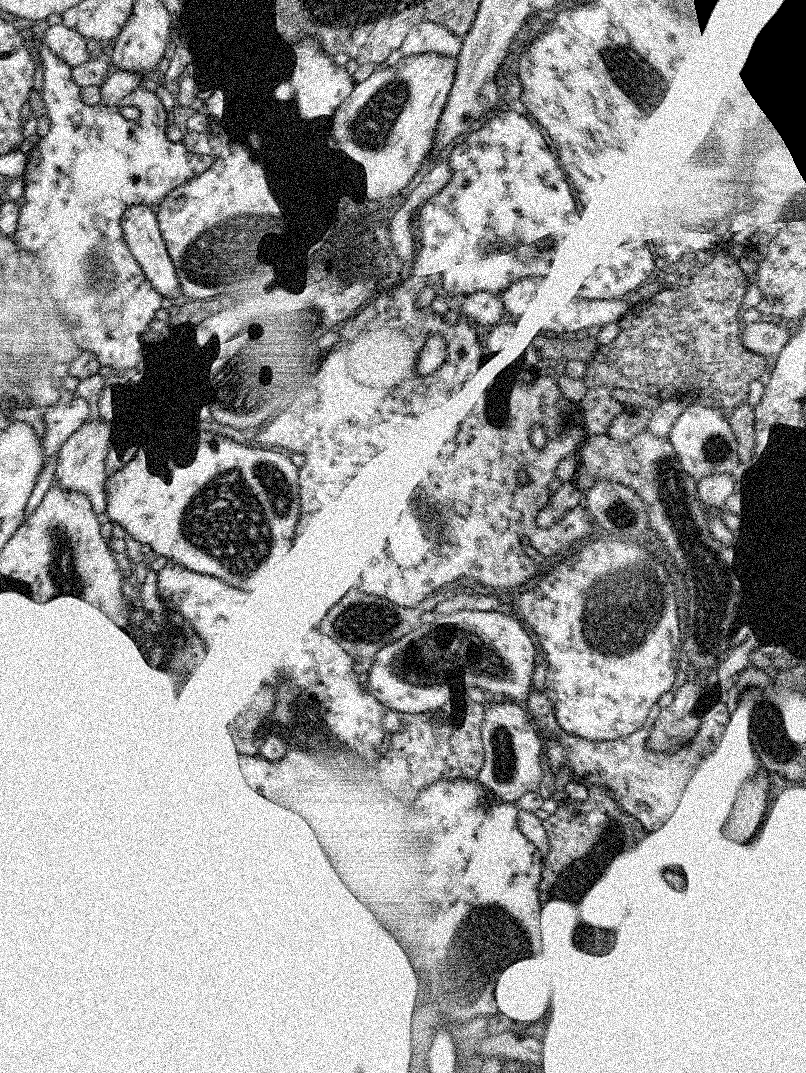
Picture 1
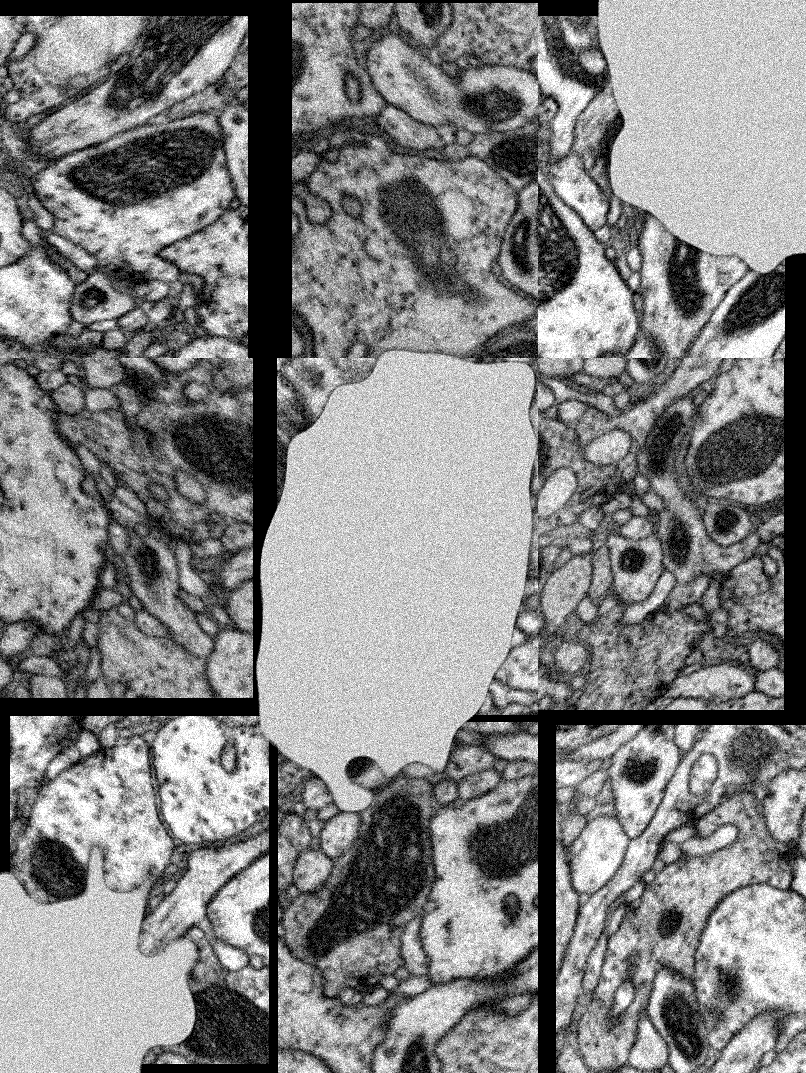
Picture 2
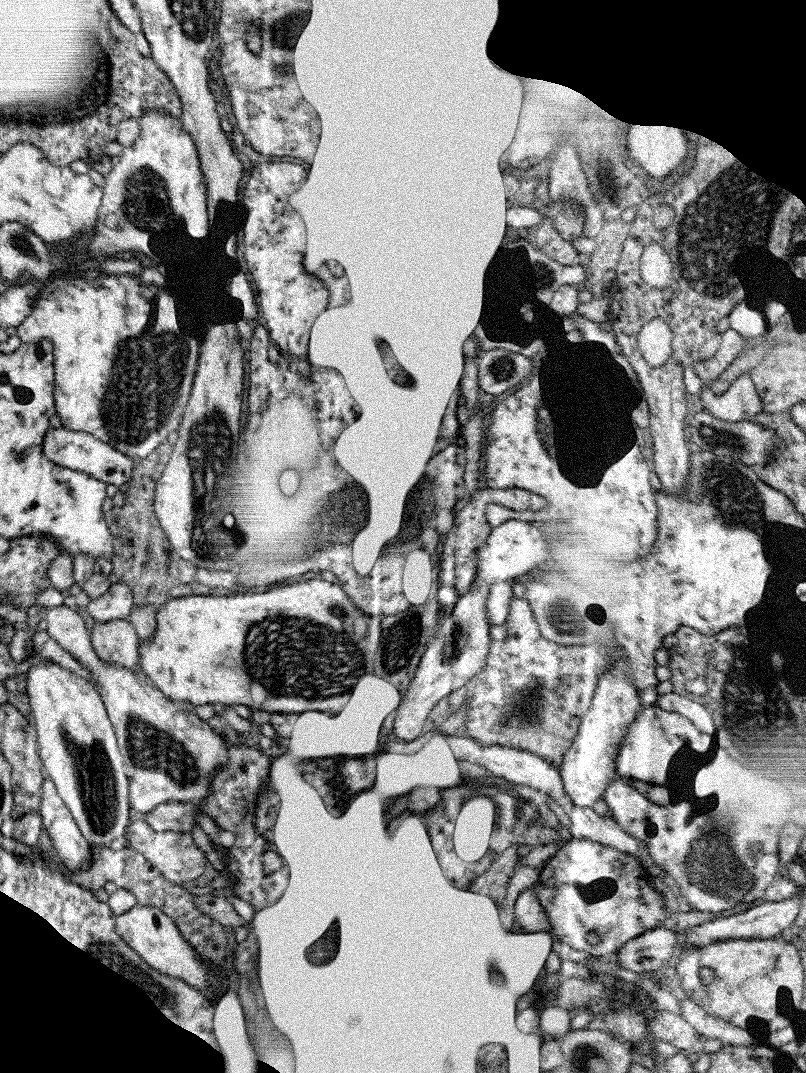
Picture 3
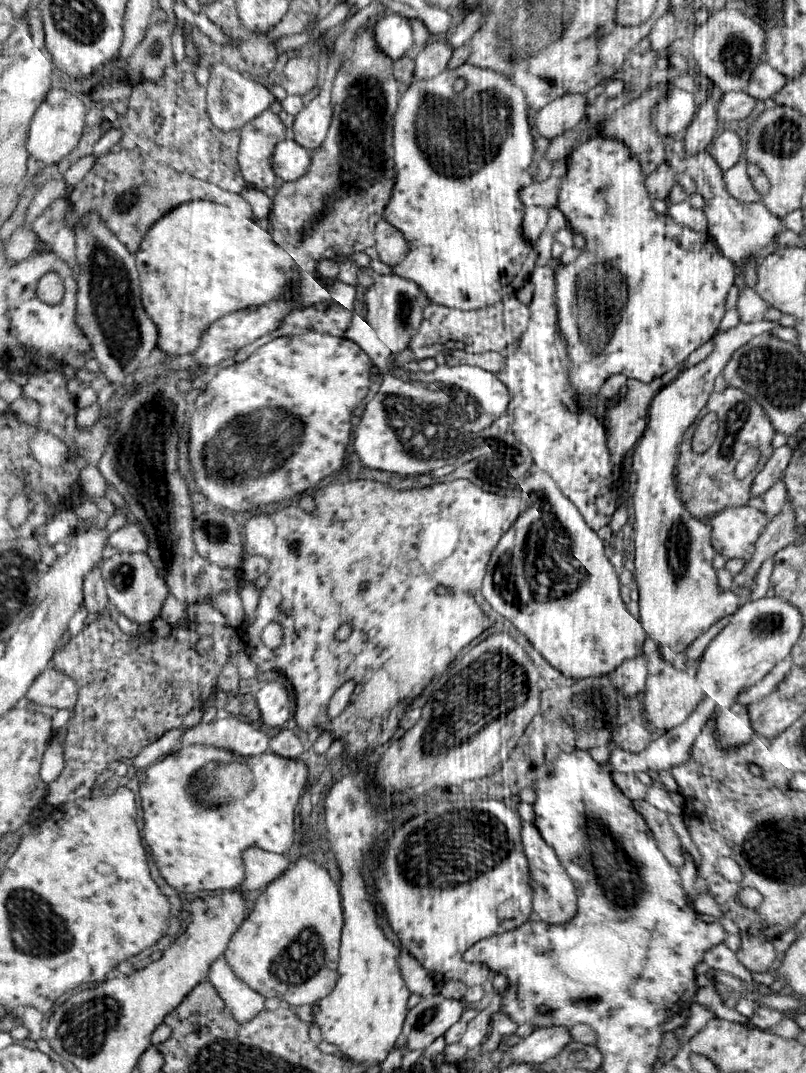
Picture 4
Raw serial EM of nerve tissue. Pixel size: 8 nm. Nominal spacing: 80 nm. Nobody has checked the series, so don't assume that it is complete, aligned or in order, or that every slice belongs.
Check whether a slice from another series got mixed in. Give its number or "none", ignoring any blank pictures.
none

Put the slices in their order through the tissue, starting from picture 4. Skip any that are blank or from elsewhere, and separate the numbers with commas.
4, 1, 2, 3

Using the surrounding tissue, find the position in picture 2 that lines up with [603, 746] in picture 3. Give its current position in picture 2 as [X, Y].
[504, 974]

